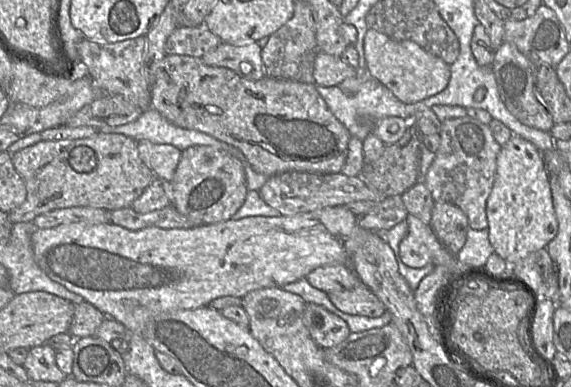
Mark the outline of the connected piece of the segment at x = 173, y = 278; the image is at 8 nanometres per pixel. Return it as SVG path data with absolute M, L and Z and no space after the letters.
M339 205L334 207L325 207L323 209L314 210L311 212L299 213L292 216L248 216L239 220L230 219L215 224L204 224L187 229L164 229L151 226L141 230L132 231L110 222L102 224L76 222L59 225L54 228L36 228L31 235L31 241L35 261L49 278L63 285L71 292L83 297L84 301L95 306L106 317L113 318L123 324L128 331L143 334L148 322L152 318L162 313L207 307L209 303L216 298L223 296L242 298L248 292L256 289L268 287L281 288L285 284L305 278L309 272L320 266L345 265L348 263L351 267L352 253L360 245L362 245L372 233L373 231L363 229L357 224L357 216L348 210L346 206Z

